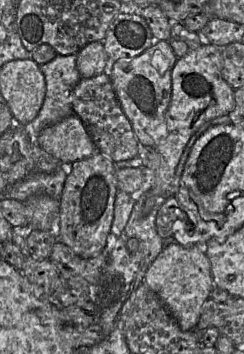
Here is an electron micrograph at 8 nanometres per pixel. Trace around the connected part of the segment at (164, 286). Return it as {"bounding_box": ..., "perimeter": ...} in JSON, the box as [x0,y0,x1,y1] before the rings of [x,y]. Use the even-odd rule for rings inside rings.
{"bounding_box":[144,242,214,331],"perimeter":[[[176,242],[164,246],[146,271],[144,281],[162,301],[183,331],[195,329],[202,306],[210,298],[211,290],[214,288],[210,261],[204,254],[204,247],[184,247]]]}

